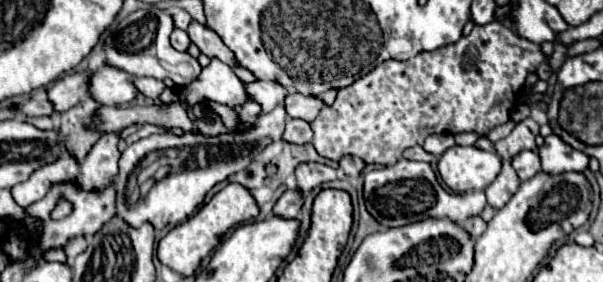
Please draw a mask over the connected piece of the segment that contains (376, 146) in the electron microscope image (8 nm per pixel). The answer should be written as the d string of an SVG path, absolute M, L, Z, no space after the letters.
M491 21L487 25L475 25L469 35L463 35L457 43L439 47L431 53L419 53L407 61L387 59L371 73L355 81L345 89L339 89L331 107L323 107L319 117L311 123L313 145L321 157L339 161L345 155L361 157L367 165L395 165L407 147L423 145L433 133L465 133L473 131L479 137L487 137L493 127L509 121L519 93L523 91L529 73L545 61L541 45L531 43L515 35L505 23Z

